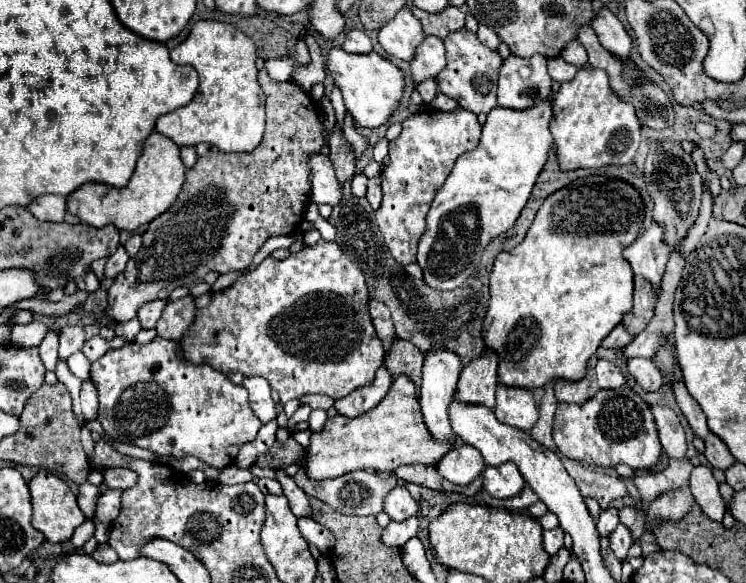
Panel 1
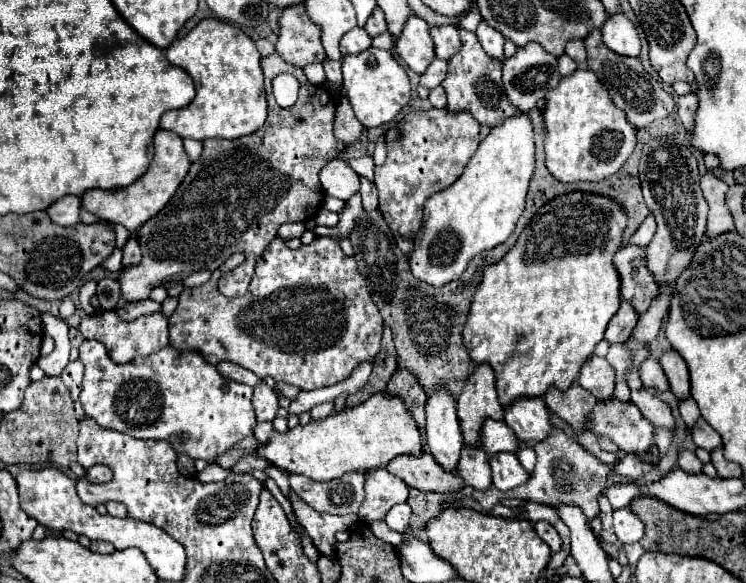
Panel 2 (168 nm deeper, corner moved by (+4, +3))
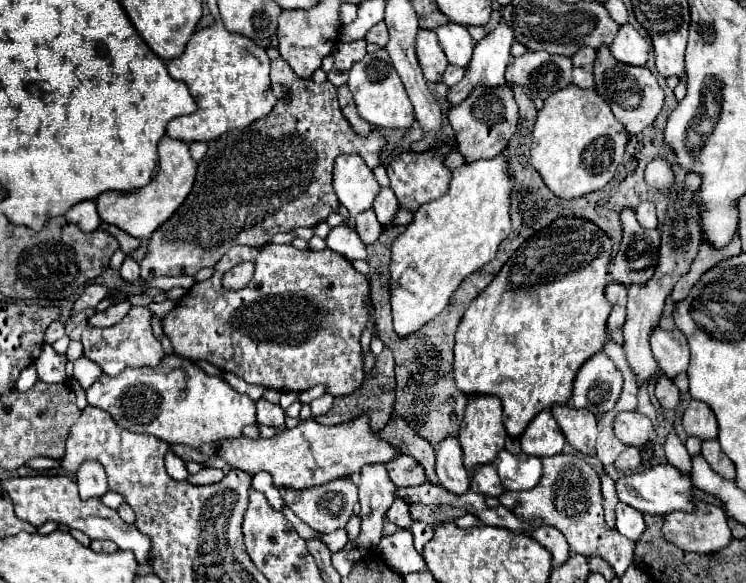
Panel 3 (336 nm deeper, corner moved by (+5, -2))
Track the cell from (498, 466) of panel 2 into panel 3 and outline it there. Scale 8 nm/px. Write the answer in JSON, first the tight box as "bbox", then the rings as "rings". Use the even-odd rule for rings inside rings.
{"bbox":[494,451,542,491],"rings":[[[500,451],[494,467],[508,491],[524,491],[538,485],[542,477],[542,461],[536,455]]]}

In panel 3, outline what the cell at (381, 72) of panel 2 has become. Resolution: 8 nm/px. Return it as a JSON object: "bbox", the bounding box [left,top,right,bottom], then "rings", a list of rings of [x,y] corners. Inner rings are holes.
{"bbox":[348,49,414,129],"rings":[[[378,49],[374,55],[366,55],[362,61],[354,63],[350,69],[348,79],[350,91],[354,93],[358,113],[372,125],[372,127],[390,127],[390,129],[408,129],[414,123],[414,109],[406,95],[406,89],[392,67],[392,59],[386,49]]]}

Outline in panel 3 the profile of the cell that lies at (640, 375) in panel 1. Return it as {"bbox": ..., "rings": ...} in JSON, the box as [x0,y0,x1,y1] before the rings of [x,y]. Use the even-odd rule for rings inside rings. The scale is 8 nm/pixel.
{"bbox":[656,375,680,409],"rings":[[[666,375],[658,377],[656,383],[656,397],[660,401],[660,405],[664,409],[676,409],[680,405],[680,391],[678,387],[672,383],[672,379],[668,379]]]}

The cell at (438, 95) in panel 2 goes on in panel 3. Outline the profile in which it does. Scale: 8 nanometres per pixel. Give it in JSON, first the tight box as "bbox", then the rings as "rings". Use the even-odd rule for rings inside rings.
{"bbox":[448,21,514,105],"rings":[[[500,21],[496,31],[488,33],[476,47],[472,61],[466,67],[466,75],[450,87],[448,101],[452,105],[462,103],[474,87],[500,87],[506,85],[506,65],[510,63],[510,47],[514,43],[512,29]]]}

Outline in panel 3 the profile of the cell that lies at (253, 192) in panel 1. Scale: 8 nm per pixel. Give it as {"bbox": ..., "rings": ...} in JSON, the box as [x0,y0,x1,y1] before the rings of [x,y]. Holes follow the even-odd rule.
{"bbox":[140,57,386,281],"rings":[[[282,57],[272,61],[270,79],[272,93],[278,95],[274,111],[270,111],[264,119],[258,119],[244,131],[228,131],[228,135],[222,135],[220,139],[208,143],[210,149],[198,163],[198,177],[192,193],[148,243],[148,253],[140,263],[142,281],[152,279],[152,275],[196,275],[204,267],[214,267],[234,245],[262,247],[276,233],[290,233],[298,227],[316,227],[320,221],[326,221],[330,213],[340,209],[340,201],[336,199],[332,187],[332,169],[334,159],[342,153],[362,155],[372,169],[382,165],[380,149],[384,149],[386,145],[384,135],[380,135],[376,129],[370,131],[368,137],[356,135],[338,107],[336,87],[332,83],[324,81],[318,85],[312,83],[312,79],[300,79]],[[284,93],[290,95],[288,103],[284,103]]]}

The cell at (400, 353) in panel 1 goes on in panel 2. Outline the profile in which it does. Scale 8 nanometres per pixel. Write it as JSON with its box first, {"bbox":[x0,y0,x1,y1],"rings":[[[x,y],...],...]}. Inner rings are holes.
{"bbox":[387,368,427,434],"rings":[[[405,368],[395,370],[393,378],[389,380],[387,392],[389,394],[397,394],[397,396],[403,398],[405,406],[409,408],[409,412],[417,420],[417,426],[419,426],[419,430],[423,434],[423,428],[425,428],[425,412],[423,412],[423,406],[425,406],[427,394],[425,394],[423,386],[417,384],[417,376],[413,372],[405,370]]]}

